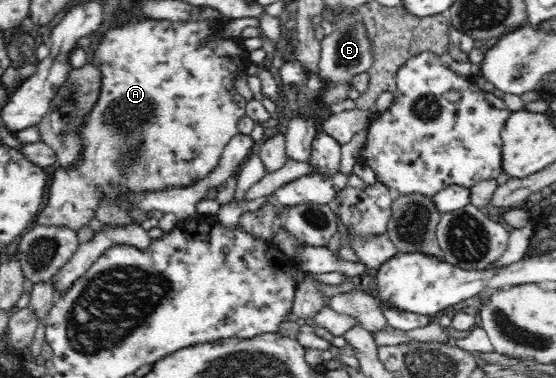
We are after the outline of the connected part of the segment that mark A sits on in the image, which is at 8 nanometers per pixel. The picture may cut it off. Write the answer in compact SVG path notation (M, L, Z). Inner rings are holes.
M141 18L135 23L127 22L106 31L91 59L91 64L101 74L99 99L97 99L96 105L93 105L93 109L84 115L82 124L76 129L82 149L80 156L74 164L67 167L59 166L53 171L49 193L47 193L47 204L38 213L34 224L44 225L45 227L68 227L71 231L79 233L81 229L91 225L91 221L96 218L95 209L99 209L99 205L103 201L116 205L124 212L133 211L135 206L129 200L123 200L125 195L129 195L129 193L130 195L135 195L135 193L155 193L155 191L165 191L165 189L189 187L189 185L195 185L195 183L207 179L207 175L213 173L215 167L219 167L224 147L227 147L228 141L240 134L239 121L245 117L247 107L242 95L235 88L235 79L239 75L245 74L246 69L249 69L249 65L254 64L249 56L250 51L247 50L245 44L241 41L241 37L223 38L221 36L220 33L224 26L217 24L213 18L195 18L194 20L179 21Z

